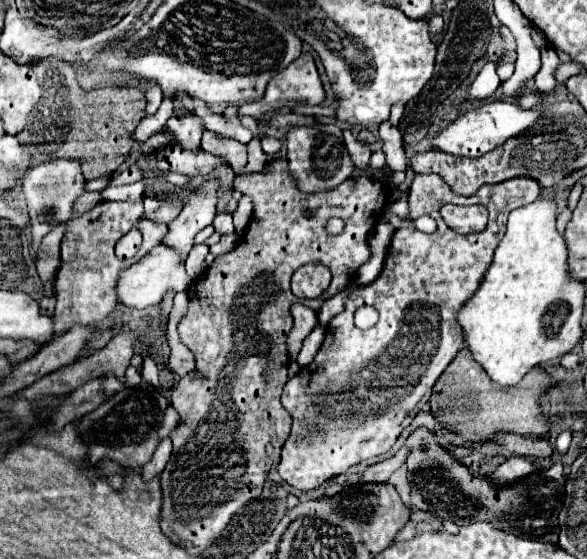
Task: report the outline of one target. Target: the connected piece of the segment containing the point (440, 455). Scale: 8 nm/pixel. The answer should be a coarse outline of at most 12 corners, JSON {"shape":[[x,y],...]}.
{"shape":[[427,427],[407,437],[411,505],[557,543],[563,465],[473,475]]}

